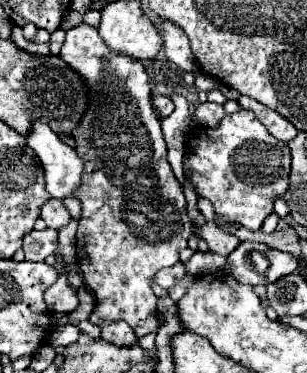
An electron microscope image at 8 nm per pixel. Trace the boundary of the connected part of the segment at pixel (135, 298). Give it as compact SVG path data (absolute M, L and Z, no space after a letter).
M80 24L66 32L60 58L84 80L84 84L88 86L88 98L102 98L88 100L86 114L72 130L76 152L84 162L84 184L80 184L80 192L76 192L76 198L82 204L82 216L76 230L76 250L78 262L82 264L80 270L84 276L84 286L88 286L96 296L96 308L88 320L92 324L124 320L130 324L134 334L142 338L158 328L158 296L152 292L150 282L160 268L180 262L178 254L188 246L188 238L192 236L192 224L186 214L182 186L174 178L172 168L166 160L166 142L162 138L160 120L156 118L150 102L150 80L140 60L112 52L112 48L108 48L104 40L100 40L98 30L86 24Z

